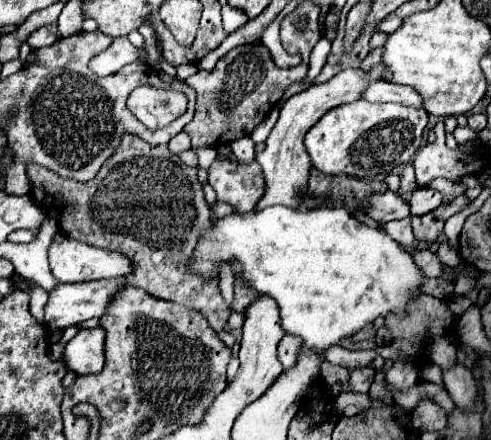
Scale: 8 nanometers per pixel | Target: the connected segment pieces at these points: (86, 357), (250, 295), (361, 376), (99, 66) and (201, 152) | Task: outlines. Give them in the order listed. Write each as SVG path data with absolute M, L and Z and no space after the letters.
M81 329L65 347L63 361L65 365L77 373L99 373L105 365L105 331L97 329Z
M237 281L237 283L235 283L235 299L233 299L233 303L231 303L229 307L231 307L233 311L245 315L247 307L249 307L253 301L257 301L257 299L259 299L259 293L257 293L255 289L245 287L245 285L241 285L241 283Z
M359 367L355 369L355 375L349 379L349 391L351 393L367 393L371 387L375 371L369 367Z
M117 37L111 47L107 47L89 61L89 67L97 77L107 77L133 61L141 61L141 51L133 47L127 37Z
M216 147L201 148L196 151L196 154L198 156L199 166L208 171L211 163L213 163L217 156L217 149Z

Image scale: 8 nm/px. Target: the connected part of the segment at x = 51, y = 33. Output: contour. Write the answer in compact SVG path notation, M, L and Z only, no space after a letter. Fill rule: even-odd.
M43 26L31 33L27 43L35 48L50 46L60 38L58 34L57 26Z

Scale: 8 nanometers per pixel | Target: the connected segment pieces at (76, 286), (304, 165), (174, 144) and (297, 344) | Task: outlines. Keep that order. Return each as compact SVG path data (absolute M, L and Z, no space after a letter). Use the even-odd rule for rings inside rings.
M123 277L103 279L103 281L89 281L89 283L57 283L55 289L49 293L45 305L45 325L49 329L67 329L71 325L79 325L91 317L101 317L109 307L113 293L125 285Z
M381 63L375 65L369 73L365 73L361 69L345 69L337 77L333 77L333 81L327 81L321 85L311 85L307 91L293 95L289 101L283 103L279 121L267 139L265 151L255 153L255 159L263 167L265 181L267 181L267 191L265 191L263 199L257 203L257 209L265 209L269 205L287 205L293 209L299 207L299 189L307 185L309 167L311 167L311 159L303 145L305 133L335 105L345 105L345 103L357 101L361 97L361 93L365 91L367 83L373 79L381 79L381 75L383 75Z
M181 131L179 135L175 135L175 137L169 141L169 151L171 151L171 153L181 153L181 151L185 151L185 149L191 149L191 141L189 141L189 135Z
M285 335L279 343L279 361L283 367L293 367L297 363L297 355L303 341L297 335Z

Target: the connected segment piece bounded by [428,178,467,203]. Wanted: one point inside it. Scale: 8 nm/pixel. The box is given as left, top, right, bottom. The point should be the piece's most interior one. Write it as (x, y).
(450, 190)

